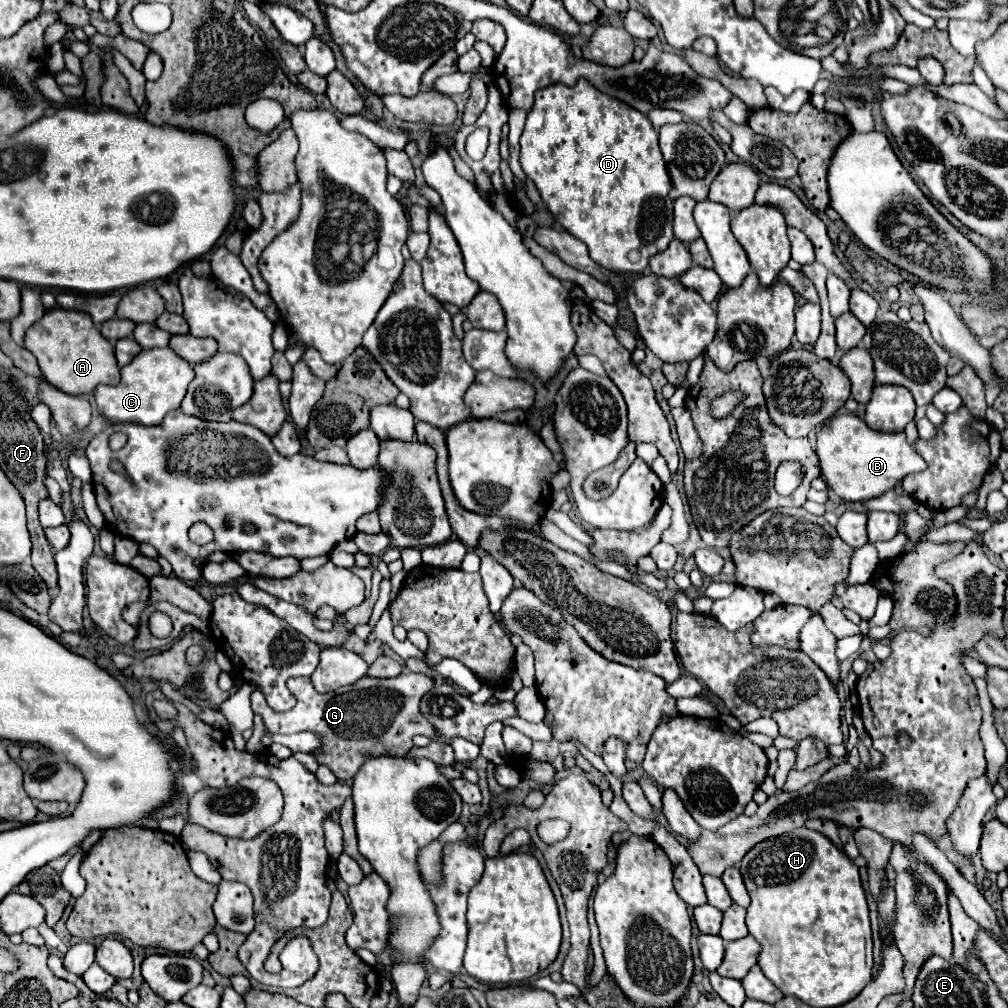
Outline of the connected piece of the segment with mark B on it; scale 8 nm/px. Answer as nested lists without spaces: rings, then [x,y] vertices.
[[[852,413],[834,415],[820,427],[816,453],[820,477],[844,501],[868,501],[894,489],[894,485],[906,475],[926,469],[926,461],[908,445],[902,431],[872,431],[860,417]]]

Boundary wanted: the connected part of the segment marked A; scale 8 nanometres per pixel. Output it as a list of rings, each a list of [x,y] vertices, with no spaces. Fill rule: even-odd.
[[[54,307],[26,331],[24,347],[38,359],[42,377],[68,395],[92,393],[96,385],[118,385],[120,369],[114,357],[114,345],[100,335],[88,313],[64,311]]]

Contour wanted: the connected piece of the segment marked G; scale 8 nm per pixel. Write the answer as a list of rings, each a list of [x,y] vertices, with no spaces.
[[[404,671],[392,679],[374,679],[366,675],[352,685],[344,685],[322,695],[314,689],[310,677],[294,677],[288,679],[288,689],[298,703],[290,711],[274,711],[266,705],[260,689],[252,693],[252,711],[264,719],[266,731],[270,733],[298,733],[304,729],[316,731],[324,741],[324,747],[314,751],[318,763],[328,765],[336,773],[338,781],[346,781],[352,779],[368,757],[408,753],[414,735],[438,739],[432,723],[420,713],[420,701],[434,685],[436,681],[424,673]]]

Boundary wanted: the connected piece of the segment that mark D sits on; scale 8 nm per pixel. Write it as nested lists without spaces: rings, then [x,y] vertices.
[[[580,79],[572,87],[556,83],[556,85],[550,85],[546,89],[540,89],[536,93],[536,101],[534,101],[532,109],[528,111],[526,127],[524,127],[524,133],[520,137],[520,165],[522,165],[524,173],[534,181],[536,189],[540,191],[544,205],[552,211],[554,219],[570,235],[574,235],[576,239],[586,243],[590,257],[606,269],[612,269],[616,273],[642,273],[648,267],[650,257],[664,251],[668,247],[668,243],[674,239],[674,233],[672,233],[672,199],[668,197],[672,183],[670,183],[670,177],[666,173],[666,165],[664,165],[664,159],[662,159],[662,153],[658,147],[658,131],[652,127],[652,123],[648,121],[646,115],[632,109],[630,105],[624,105],[624,101],[616,101],[614,97],[608,97],[606,93],[596,91],[596,87],[586,79]]]

